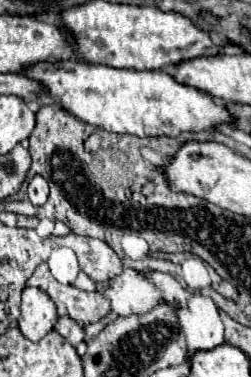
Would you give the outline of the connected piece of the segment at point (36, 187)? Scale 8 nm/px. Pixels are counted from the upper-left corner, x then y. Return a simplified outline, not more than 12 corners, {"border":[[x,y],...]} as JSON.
{"border":[[34,176],[28,184],[28,198],[34,206],[48,200],[48,182]]}

